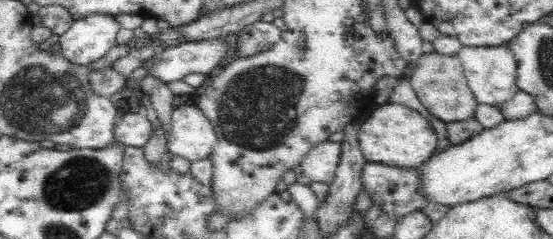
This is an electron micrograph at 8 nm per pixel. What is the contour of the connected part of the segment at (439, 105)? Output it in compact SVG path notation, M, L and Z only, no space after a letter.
M437 51L424 53L418 59L409 83L427 111L445 123L470 119L478 105L464 76L462 63L456 55L443 55Z

